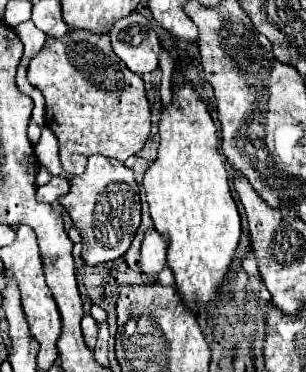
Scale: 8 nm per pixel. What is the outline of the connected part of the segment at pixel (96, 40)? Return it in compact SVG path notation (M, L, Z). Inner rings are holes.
M70 30L62 38L46 38L44 48L28 64L28 82L46 98L46 126L60 142L60 162L68 174L82 174L88 156L92 154L102 154L124 162L144 148L144 142L150 134L150 104L144 92L144 82L112 52L108 34Z

